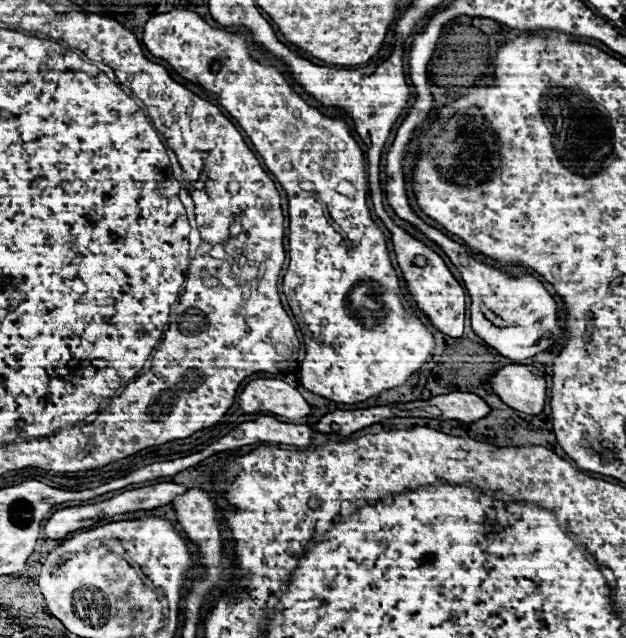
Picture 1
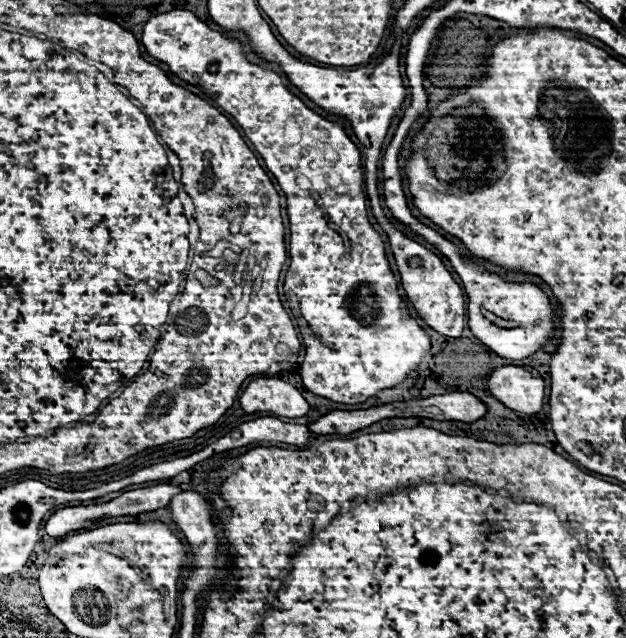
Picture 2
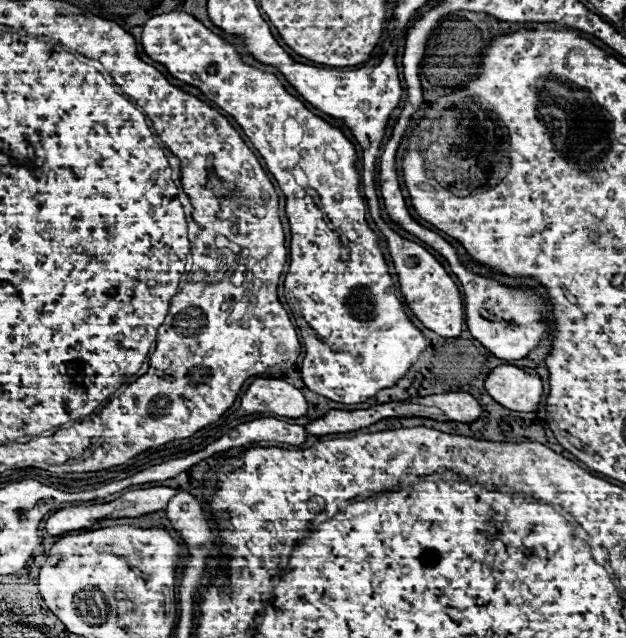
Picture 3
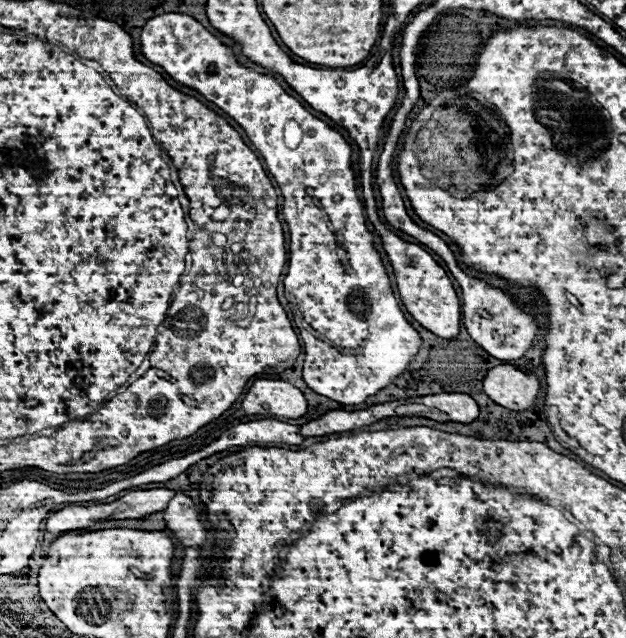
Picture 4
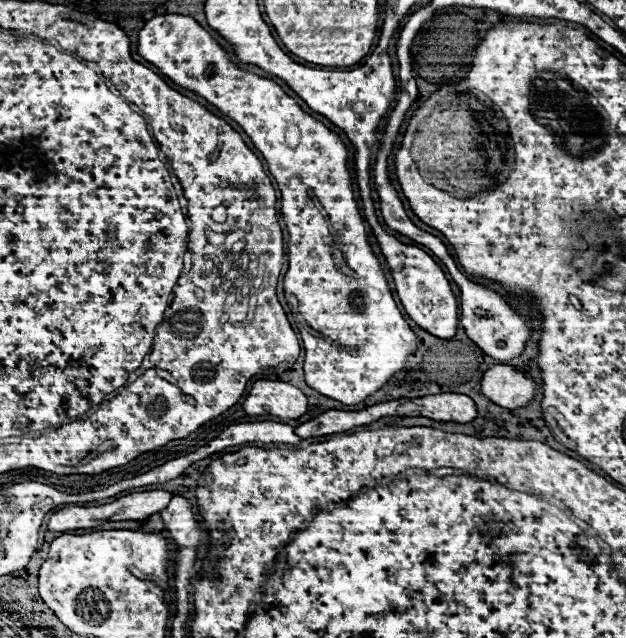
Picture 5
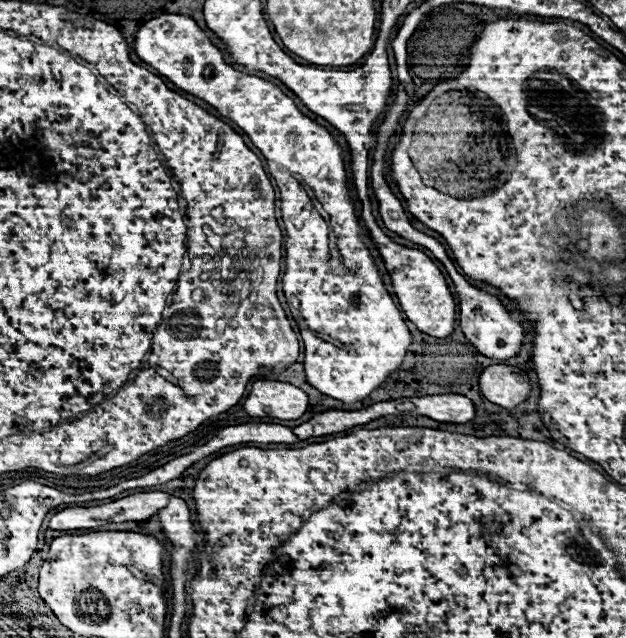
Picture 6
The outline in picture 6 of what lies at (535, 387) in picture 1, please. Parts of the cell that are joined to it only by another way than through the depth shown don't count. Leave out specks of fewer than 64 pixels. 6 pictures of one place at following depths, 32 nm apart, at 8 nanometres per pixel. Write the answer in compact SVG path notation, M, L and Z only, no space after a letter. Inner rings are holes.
M494 364L488 366L482 374L480 374L482 382L482 394L502 406L502 408L516 408L522 402L526 402L532 394L532 382L528 378L524 378L522 374L514 372L512 366L506 364Z

